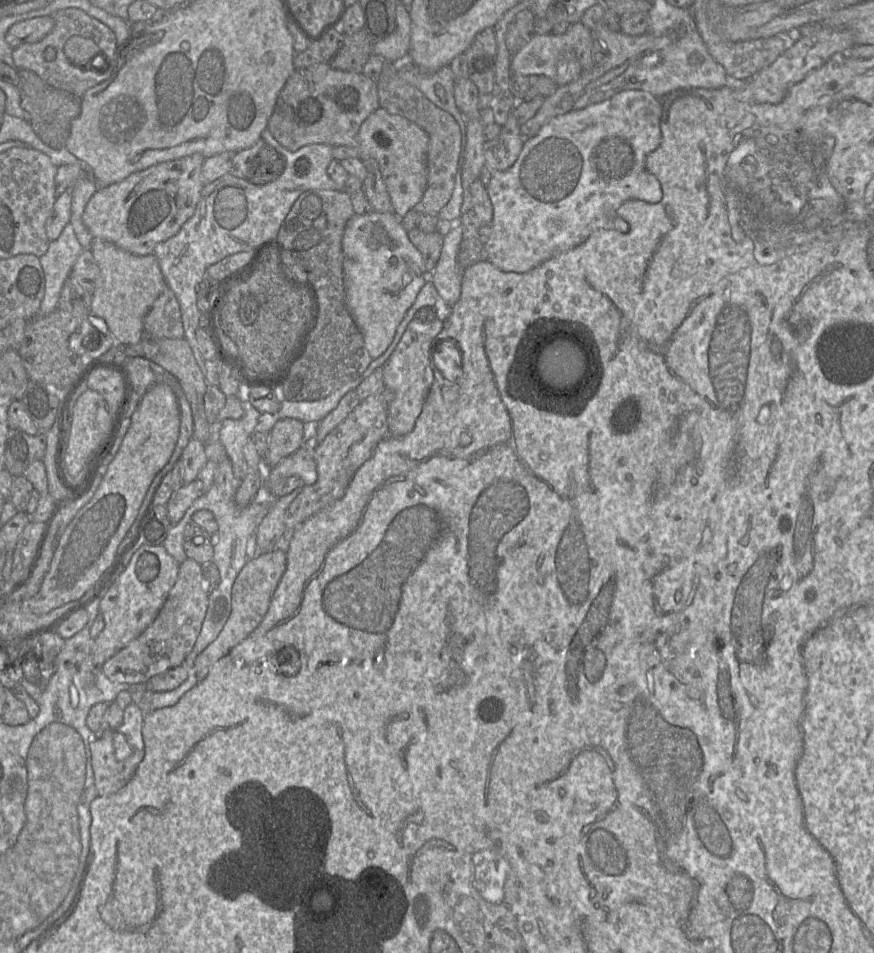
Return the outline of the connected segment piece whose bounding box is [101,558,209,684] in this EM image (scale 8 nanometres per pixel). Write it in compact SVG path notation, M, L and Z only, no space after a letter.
M187 558L179 565L177 580L153 623L101 666L106 677L112 682L145 684L152 677L182 665L201 631L208 595L201 564Z

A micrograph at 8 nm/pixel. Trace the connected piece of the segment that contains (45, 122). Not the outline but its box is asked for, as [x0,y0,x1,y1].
[18,69,81,149]

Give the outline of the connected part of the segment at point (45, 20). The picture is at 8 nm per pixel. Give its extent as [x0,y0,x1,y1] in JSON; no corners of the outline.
[5,16,53,48]

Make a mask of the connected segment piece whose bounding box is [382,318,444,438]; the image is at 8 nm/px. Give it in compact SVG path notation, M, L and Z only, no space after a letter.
M414 318L408 324L396 349L382 367L385 388L392 392L392 400L388 405L388 426L391 437L403 437L415 427L434 381L430 354L437 335L443 328L444 322L439 319L431 323L421 323Z

